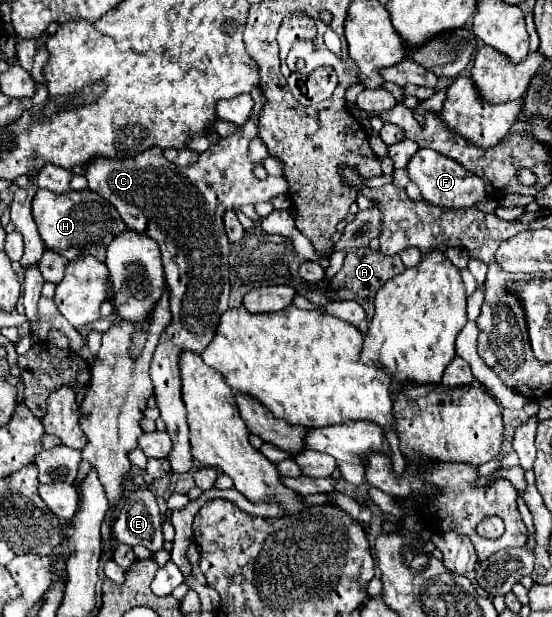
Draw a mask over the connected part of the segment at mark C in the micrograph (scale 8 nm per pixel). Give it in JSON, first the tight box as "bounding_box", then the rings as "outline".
{"bounding_box":[86,121,272,473],"outline":[[[254,121],[242,125],[242,129],[236,135],[230,135],[220,139],[200,155],[200,159],[190,167],[178,167],[162,157],[162,149],[152,147],[150,151],[144,151],[142,155],[136,155],[134,159],[102,159],[102,163],[90,163],[86,167],[86,179],[88,187],[102,197],[106,197],[120,213],[124,223],[132,227],[136,233],[146,235],[154,239],[160,245],[162,251],[162,263],[166,273],[166,283],[170,289],[170,311],[174,315],[174,323],[166,327],[162,333],[158,347],[154,351],[152,363],[150,363],[150,377],[154,383],[154,397],[160,409],[160,417],[166,423],[166,431],[172,439],[172,453],[170,453],[170,465],[172,473],[188,473],[192,467],[192,455],[190,455],[190,441],[188,441],[188,423],[186,423],[186,409],[182,403],[182,379],[180,379],[180,355],[182,351],[200,353],[210,343],[214,329],[220,321],[220,315],[228,309],[228,237],[224,235],[222,215],[226,209],[238,209],[246,203],[258,203],[272,199],[268,193],[268,187],[254,187],[254,173],[252,169],[256,163],[248,157],[248,127],[254,127]]]}

